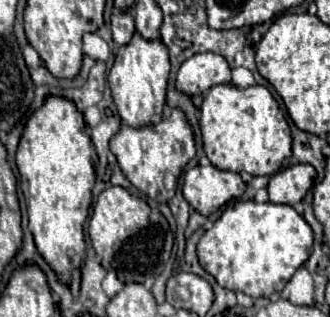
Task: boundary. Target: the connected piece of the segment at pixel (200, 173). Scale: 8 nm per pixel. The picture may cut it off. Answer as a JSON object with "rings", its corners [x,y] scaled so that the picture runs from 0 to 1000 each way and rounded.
{"rings":[[[597,521],[567,533],[555,558],[555,615],[567,640],[609,678],[639,678],[688,634],[742,609],[742,577],[724,546],[670,539],[645,521]]]}

